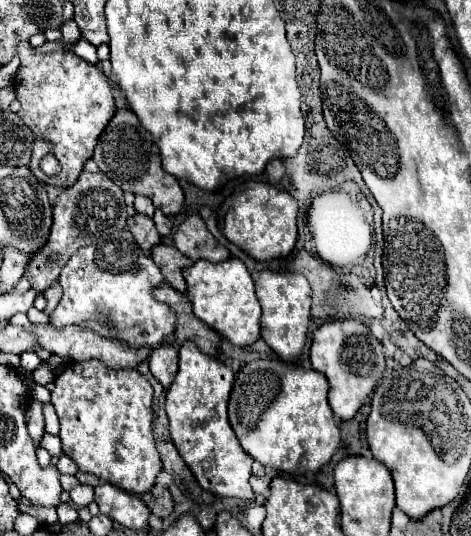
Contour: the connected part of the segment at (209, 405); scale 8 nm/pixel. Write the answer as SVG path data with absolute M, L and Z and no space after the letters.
M184 342L184 346L180 346L178 374L166 392L170 436L176 444L176 450L206 492L254 500L254 492L248 484L252 456L240 448L240 442L236 440L226 414L232 382L234 372L230 366L200 352L194 344L190 346L190 342Z

